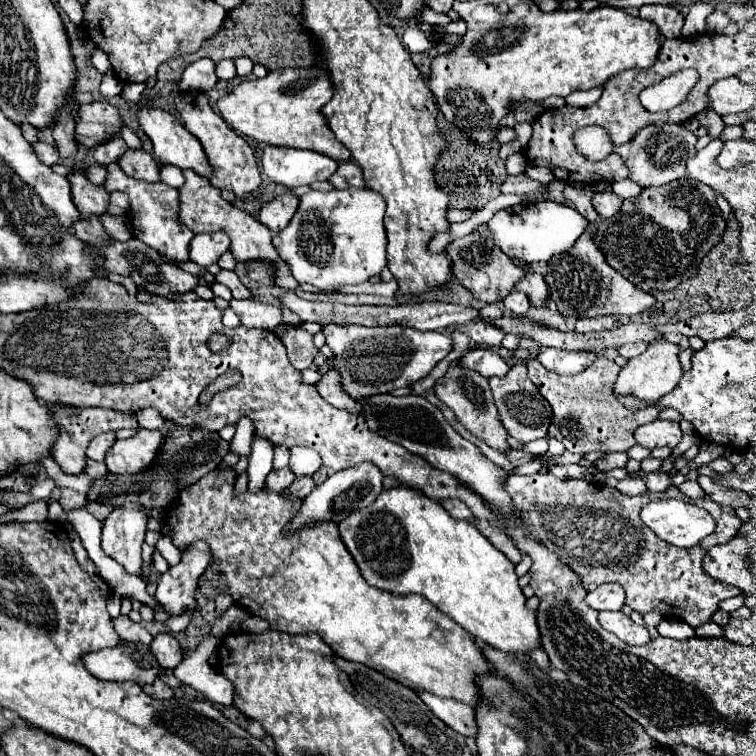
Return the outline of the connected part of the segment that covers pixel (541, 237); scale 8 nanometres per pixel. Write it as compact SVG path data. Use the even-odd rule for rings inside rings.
M537 202L521 204L513 208L499 210L489 222L487 228L497 242L497 246L509 256L521 262L547 262L551 256L569 250L581 232L587 228L587 220L575 210L559 202Z

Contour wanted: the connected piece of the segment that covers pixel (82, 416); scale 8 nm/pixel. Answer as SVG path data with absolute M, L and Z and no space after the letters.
M49 406L53 418L59 424L59 440L53 446L53 458L59 462L65 474L85 474L87 468L87 446L89 442L103 432L121 430L121 428L139 428L135 414L121 414L105 408L75 408L75 406Z

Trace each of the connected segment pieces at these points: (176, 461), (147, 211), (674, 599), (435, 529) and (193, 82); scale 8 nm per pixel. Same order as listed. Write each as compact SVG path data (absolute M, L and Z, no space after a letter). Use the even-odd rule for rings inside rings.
M173 424L171 430L167 432L165 446L163 446L163 452L161 452L157 464L153 464L151 468L147 468L145 472L139 472L139 474L125 474L125 476L107 474L105 480L95 480L87 500L115 504L115 506L135 504L135 506L143 506L143 508L163 510L169 504L169 500L173 500L177 496L173 484L197 482L205 474L213 472L221 464L221 460L225 458L227 452L229 452L229 442L221 440L217 432L199 432L193 428L183 428L183 426Z
M117 164L107 166L107 182L105 190L121 190L129 196L131 208L129 208L129 222L133 226L135 238L143 240L147 246L159 250L159 254L167 256L173 262L187 262L189 260L189 242L195 236L185 224L177 218L177 188L171 188L167 184L147 184L135 178L129 178Z
M547 472L535 476L511 474L511 478L505 482L505 488L515 502L515 508L519 508L523 514L523 524L529 528L529 532L581 576L585 590L595 590L605 582L617 582L625 590L625 604L639 614L657 610L663 616L687 622L691 628L709 622L713 612L719 608L719 600L741 594L741 590L735 586L713 582L713 578L709 578L703 570L703 558L709 548L713 548L717 542L733 540L741 526L741 520L735 516L733 508L719 506L707 496L703 500L689 502L707 506L707 512L715 518L717 528L701 542L701 546L681 550L661 542L639 518L641 502L657 498L687 500L687 496L675 486L663 494L645 492L631 498L605 484L601 486L597 482L585 480L559 480Z
M405 486L383 490L369 508L349 514L349 518L339 524L339 534L369 586L401 596L425 596L439 612L453 618L471 636L501 652L529 654L541 646L537 616L535 610L525 606L527 598L517 584L519 576L515 574L515 566L487 542L475 526L453 520L439 502L425 498L419 490L409 490Z
M201 58L185 68L179 88L183 92L205 92L205 90L211 90L215 82L217 82L215 62L211 58Z

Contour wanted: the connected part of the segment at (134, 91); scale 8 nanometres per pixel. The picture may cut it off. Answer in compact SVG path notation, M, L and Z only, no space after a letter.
M125 83L121 95L126 102L137 104L140 101L141 95L145 89L145 83Z

